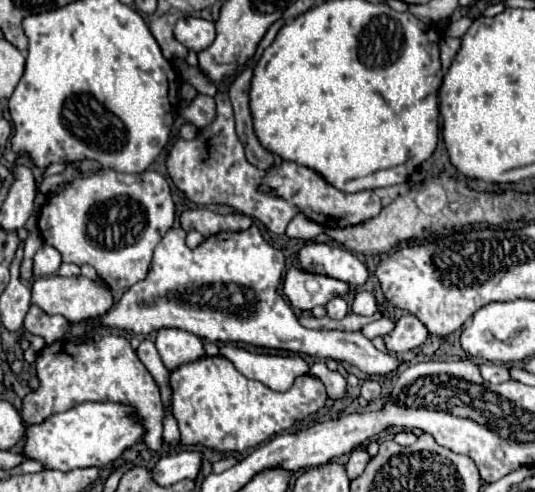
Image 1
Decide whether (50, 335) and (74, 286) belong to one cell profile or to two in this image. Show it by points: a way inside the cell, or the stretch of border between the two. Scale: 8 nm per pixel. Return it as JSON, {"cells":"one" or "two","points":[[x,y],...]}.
{"cells":"two","points":[[32,304],[38,305],[49,315],[63,315],[68,322]]}

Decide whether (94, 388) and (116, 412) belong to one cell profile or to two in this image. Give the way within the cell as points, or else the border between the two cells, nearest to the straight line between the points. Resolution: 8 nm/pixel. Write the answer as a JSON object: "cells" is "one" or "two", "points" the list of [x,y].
{"cells":"two","points":[[26,425],[41,424],[53,415],[68,411],[79,403],[126,403],[133,405],[143,420],[146,431],[144,443]]}

